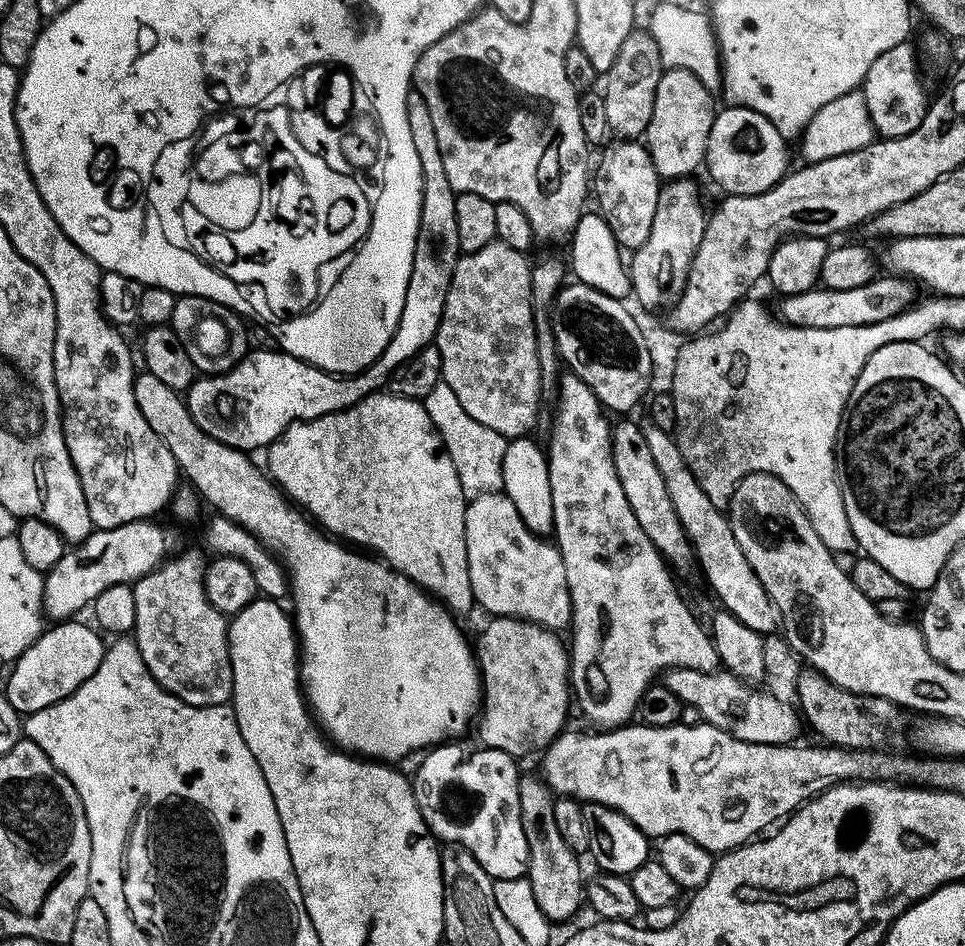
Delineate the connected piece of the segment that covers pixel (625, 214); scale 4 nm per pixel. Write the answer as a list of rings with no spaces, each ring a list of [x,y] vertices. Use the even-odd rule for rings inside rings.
[[[621,139],[614,143],[605,150],[600,169],[597,172],[595,169],[594,192],[595,196],[597,192],[596,200],[600,203],[599,211],[608,221],[620,248],[635,250],[642,247],[650,235],[662,179],[643,143],[635,139]]]

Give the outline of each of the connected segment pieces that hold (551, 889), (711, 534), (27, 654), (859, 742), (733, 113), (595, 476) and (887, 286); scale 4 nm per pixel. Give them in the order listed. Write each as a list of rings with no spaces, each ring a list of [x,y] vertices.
[[[521,775],[520,785],[518,786],[518,806],[520,807],[520,817],[522,818],[522,834],[526,834],[528,843],[528,870],[527,880],[532,883],[534,898],[538,898],[538,906],[542,914],[553,922],[568,920],[576,911],[582,908],[582,879],[580,880],[580,864],[577,853],[566,846],[562,834],[558,832],[558,822],[554,822],[554,793],[539,775]]]
[[[655,426],[644,428],[646,443],[650,446],[650,455],[662,474],[662,482],[666,482],[666,492],[674,502],[674,510],[682,522],[684,533],[692,544],[695,563],[700,563],[708,584],[714,595],[720,599],[719,607],[728,612],[747,628],[761,634],[775,633],[781,627],[778,606],[766,594],[766,586],[758,582],[758,574],[754,574],[754,566],[746,562],[746,554],[742,554],[742,546],[738,546],[738,538],[734,538],[732,523],[727,515],[710,498],[706,498],[706,490],[698,486],[698,478],[686,466],[686,458],[682,458],[682,450],[678,450],[676,437]]]
[[[80,618],[53,623],[45,627],[39,638],[15,660],[8,676],[6,695],[16,712],[31,714],[56,704],[74,694],[74,690],[78,690],[78,686],[82,686],[82,682],[86,682],[86,678],[104,664],[105,637],[91,623],[88,624],[83,624]]]
[[[805,667],[798,674],[798,708],[803,719],[821,736],[821,741],[838,748],[879,749],[884,740],[884,728],[896,720],[897,705],[886,698],[857,696],[855,692],[840,688],[814,667]]]
[[[724,106],[713,118],[703,163],[713,182],[725,188],[725,193],[733,196],[758,194],[780,183],[789,171],[787,147],[784,136],[753,108]]]
[[[574,374],[561,375],[559,377],[558,395],[556,400],[556,421],[552,424],[552,445],[547,445],[546,455],[548,458],[548,473],[550,474],[550,498],[554,506],[554,529],[555,547],[558,549],[562,562],[566,566],[566,580],[568,589],[572,595],[572,644],[570,640],[570,688],[574,693],[574,700],[580,703],[584,716],[596,730],[611,730],[623,728],[637,715],[640,707],[640,699],[644,692],[650,687],[661,674],[670,668],[689,668],[690,670],[702,670],[703,672],[715,672],[720,664],[720,655],[716,653],[716,642],[702,625],[696,621],[694,613],[688,609],[686,601],[680,597],[672,576],[668,573],[669,565],[666,563],[659,550],[646,538],[646,530],[638,526],[638,518],[634,518],[634,510],[630,510],[630,502],[626,502],[626,494],[622,490],[622,482],[614,470],[614,458],[612,457],[612,430],[613,425],[608,424],[610,419],[600,399]]]
[[[895,274],[881,275],[855,290],[830,290],[817,286],[809,292],[783,297],[779,301],[778,316],[783,323],[792,324],[796,328],[841,328],[877,324],[882,320],[894,320],[901,312],[909,311],[913,307],[912,299],[915,298],[916,291],[918,288],[913,281]]]

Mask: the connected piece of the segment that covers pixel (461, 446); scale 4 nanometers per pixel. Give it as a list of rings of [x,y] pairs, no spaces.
[[[443,382],[434,386],[434,390],[426,394],[422,403],[426,414],[430,414],[430,422],[434,422],[444,451],[454,462],[454,470],[458,470],[458,478],[465,497],[471,498],[483,492],[501,491],[504,487],[502,462],[504,451],[508,449],[508,440],[490,430],[490,426],[474,422],[474,418],[470,418],[470,414],[466,414],[466,410],[462,408],[462,402],[458,402],[454,390],[450,390],[450,386],[446,386]]]

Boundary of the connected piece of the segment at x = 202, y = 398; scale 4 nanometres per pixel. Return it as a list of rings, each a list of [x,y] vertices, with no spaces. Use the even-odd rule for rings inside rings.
[[[415,90],[409,91],[406,102],[406,114],[410,122],[410,138],[414,138],[414,150],[418,150],[418,162],[422,166],[422,182],[424,193],[422,194],[422,210],[420,211],[420,229],[416,235],[414,246],[414,262],[410,270],[410,282],[406,286],[406,302],[402,306],[402,318],[382,354],[369,368],[363,372],[351,374],[333,374],[316,368],[313,364],[307,364],[297,356],[290,356],[283,350],[276,352],[249,351],[243,360],[239,360],[229,372],[223,374],[208,374],[198,378],[186,393],[186,403],[194,422],[208,436],[229,444],[232,448],[241,450],[263,449],[265,446],[278,439],[288,427],[301,420],[313,420],[319,416],[325,416],[331,412],[340,412],[344,408],[354,406],[360,400],[374,392],[381,391],[387,385],[392,372],[402,366],[418,350],[433,343],[436,339],[436,331],[442,318],[442,310],[446,306],[446,294],[450,290],[452,275],[456,264],[462,255],[458,246],[458,221],[454,218],[454,202],[456,193],[450,186],[450,178],[446,178],[446,170],[442,167],[442,154],[438,150],[438,137],[434,134],[434,122],[430,118],[430,110],[426,110],[426,102],[422,102],[422,94]]]

